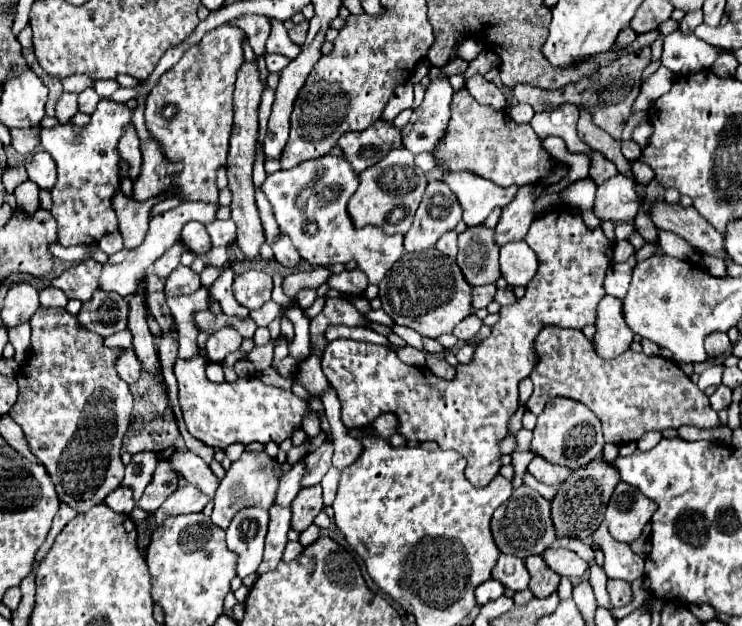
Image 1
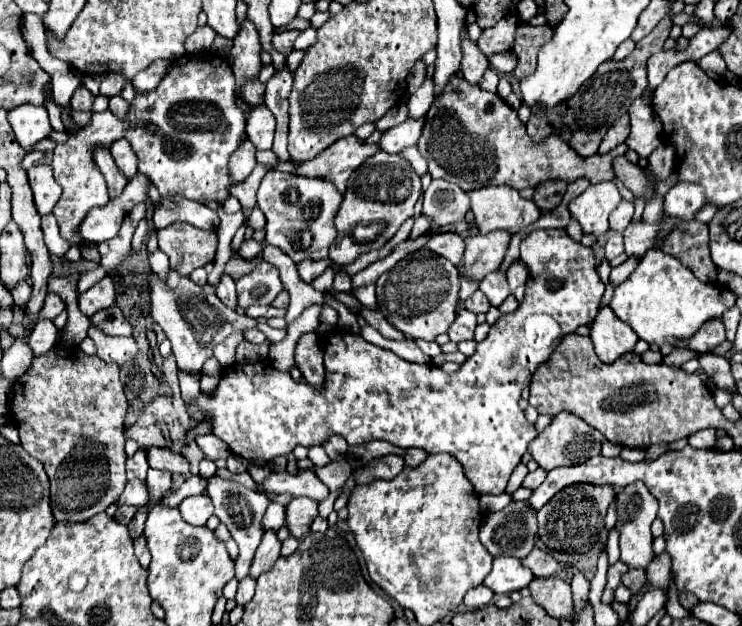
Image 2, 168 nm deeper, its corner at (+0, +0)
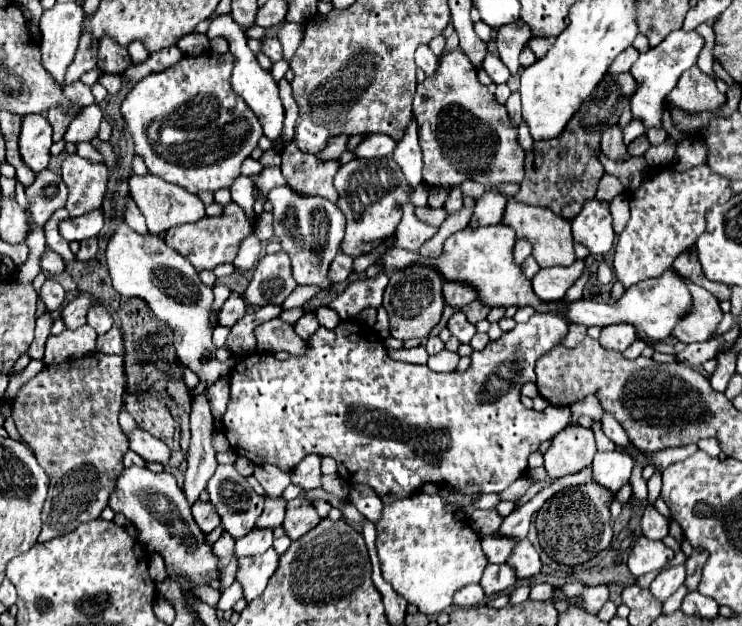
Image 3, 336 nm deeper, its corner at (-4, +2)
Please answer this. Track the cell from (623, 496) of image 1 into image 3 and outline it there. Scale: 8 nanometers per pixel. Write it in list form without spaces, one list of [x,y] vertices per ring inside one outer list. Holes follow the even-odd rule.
[[[638,536],[628,556],[628,568],[634,576],[642,576],[646,572],[664,568],[672,558],[674,558],[674,550],[664,546],[664,542]]]

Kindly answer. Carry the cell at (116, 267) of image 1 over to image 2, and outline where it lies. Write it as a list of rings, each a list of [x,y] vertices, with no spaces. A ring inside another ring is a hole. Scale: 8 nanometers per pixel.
[[[106,276],[102,282],[92,286],[88,292],[80,294],[78,306],[80,306],[84,316],[94,316],[96,312],[100,312],[104,308],[110,308],[114,304],[114,300],[116,300],[114,280]]]

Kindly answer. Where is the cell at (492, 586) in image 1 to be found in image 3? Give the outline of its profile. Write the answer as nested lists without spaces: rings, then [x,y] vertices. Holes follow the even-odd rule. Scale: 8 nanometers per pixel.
[[[480,584],[464,586],[454,596],[454,604],[458,604],[460,608],[472,608],[472,606],[478,606],[482,602],[484,602],[484,590],[482,590]]]

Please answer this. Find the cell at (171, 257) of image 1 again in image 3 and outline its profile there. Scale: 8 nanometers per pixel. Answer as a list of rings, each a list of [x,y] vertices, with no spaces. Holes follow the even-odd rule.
[[[232,202],[224,206],[224,216],[218,216],[218,218],[204,216],[200,222],[176,226],[166,232],[164,240],[172,250],[182,254],[200,272],[200,270],[214,270],[222,262],[232,262],[236,258],[240,240],[246,238],[248,234],[250,234],[250,224],[244,218],[242,208]]]

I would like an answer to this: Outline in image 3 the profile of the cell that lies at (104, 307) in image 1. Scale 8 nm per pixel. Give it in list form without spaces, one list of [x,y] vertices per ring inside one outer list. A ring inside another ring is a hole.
[[[112,326],[108,334],[98,336],[96,350],[102,354],[122,354],[124,352],[124,342],[122,342],[122,332],[118,326]]]

